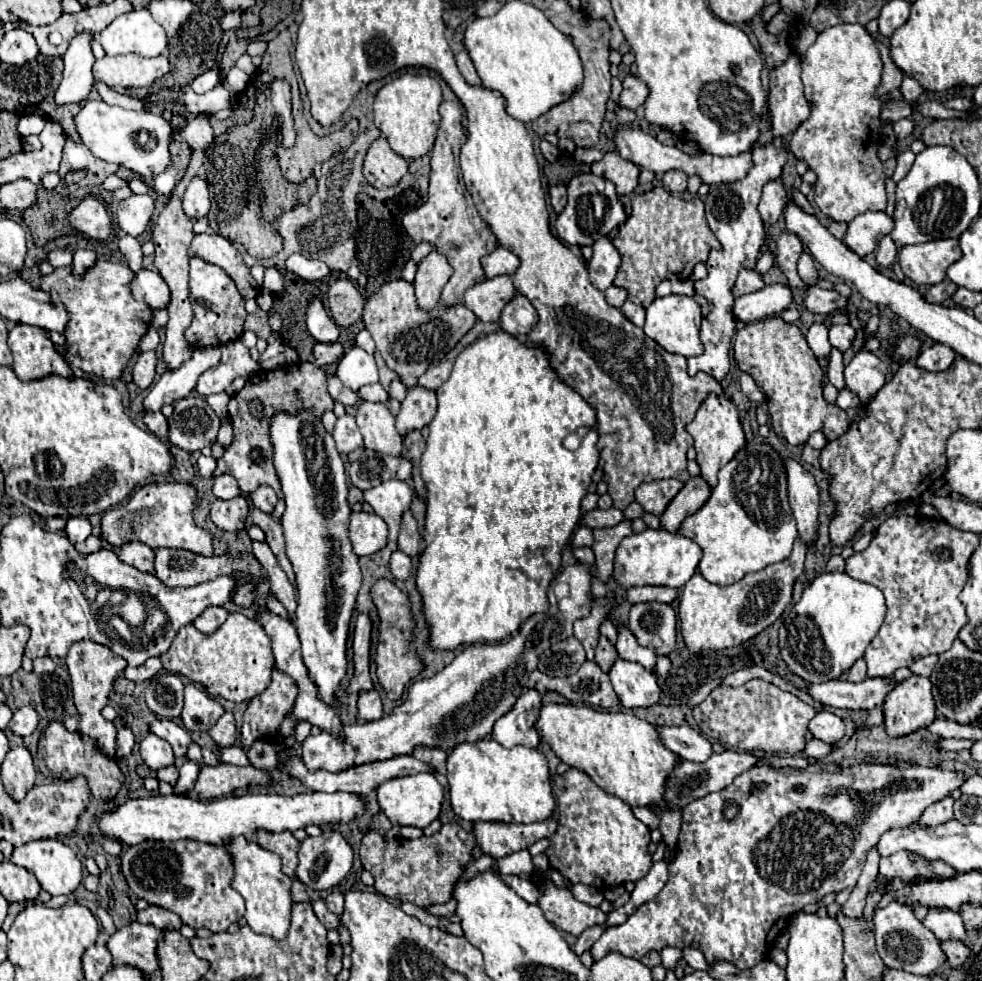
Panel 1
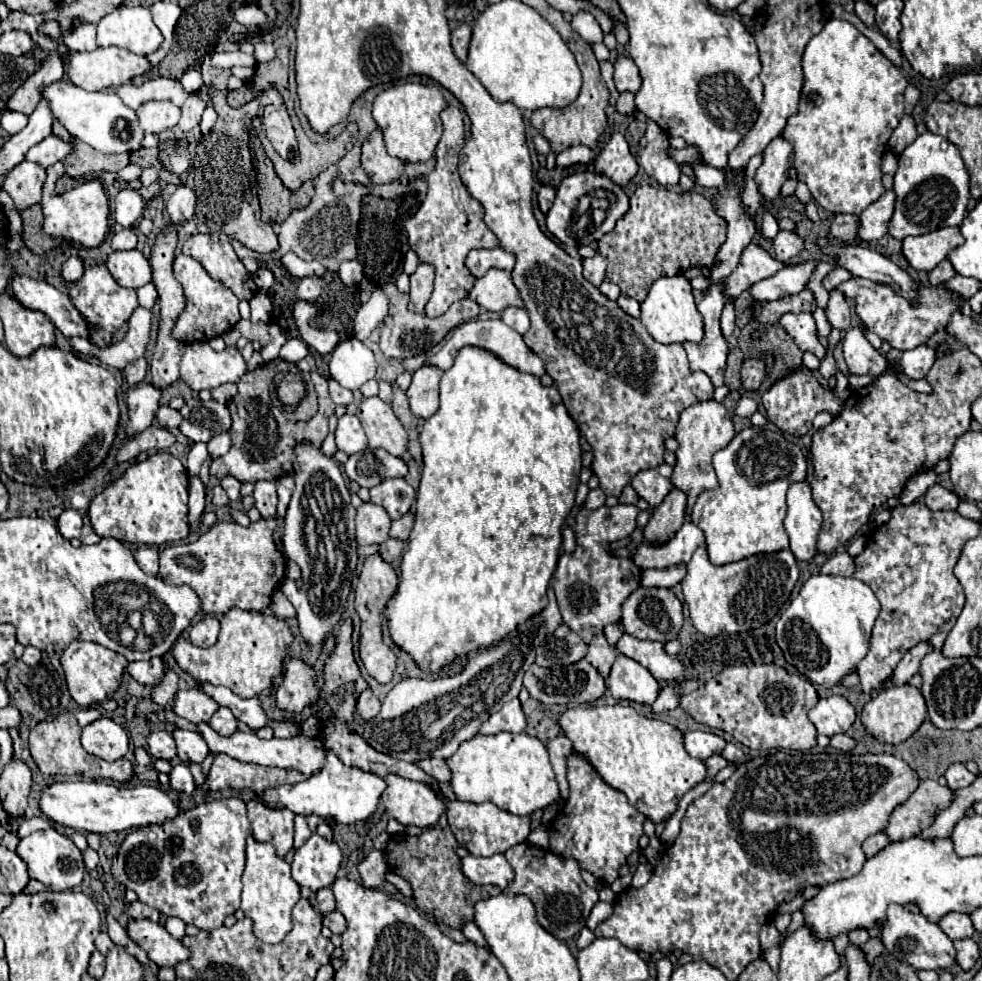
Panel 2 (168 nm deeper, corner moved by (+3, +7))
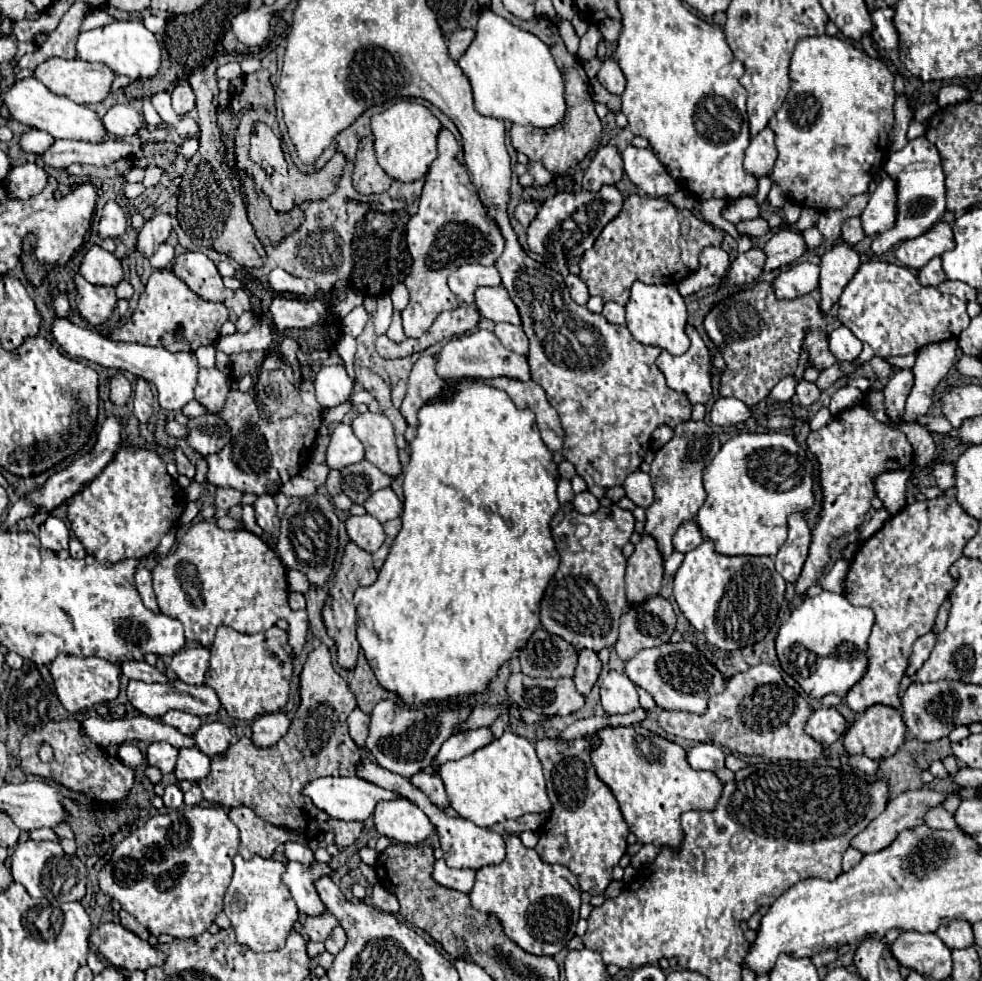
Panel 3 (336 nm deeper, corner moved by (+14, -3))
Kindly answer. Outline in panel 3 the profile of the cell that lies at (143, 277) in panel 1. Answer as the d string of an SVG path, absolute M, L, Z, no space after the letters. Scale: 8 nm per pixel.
M93 245L83 263L81 263L81 269L79 273L93 285L105 285L105 287L117 287L123 279L125 279L125 273L123 273L123 267L121 267L121 261L101 249L99 245Z

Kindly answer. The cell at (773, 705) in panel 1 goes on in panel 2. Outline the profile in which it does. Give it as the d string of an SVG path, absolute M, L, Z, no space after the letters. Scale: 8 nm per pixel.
M774 663L728 667L680 699L684 713L696 723L726 731L750 749L782 747L800 751L816 745L816 727L808 719L808 711L816 703L818 693L806 677L792 675Z

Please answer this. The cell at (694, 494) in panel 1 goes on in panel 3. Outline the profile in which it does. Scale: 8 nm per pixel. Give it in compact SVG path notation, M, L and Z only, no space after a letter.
M641 535L627 565L627 599L631 603L643 603L653 597L663 581L663 555L657 541L651 535Z

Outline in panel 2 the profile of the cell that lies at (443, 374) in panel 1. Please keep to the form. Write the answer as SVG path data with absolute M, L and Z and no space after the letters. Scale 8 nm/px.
M476 319L476 321L468 321L468 323L458 325L458 327L454 329L452 337L446 341L446 345L444 345L438 353L434 353L434 355L428 359L428 363L430 363L430 365L436 365L436 367L442 369L442 371L446 371L446 369L452 367L452 361L454 361L456 353L458 353L462 347L466 347L466 345L486 349L486 351L490 351L492 355L500 357L504 363L508 363L508 365L512 365L514 369L520 369L520 371L524 371L524 373L538 375L538 377L546 373L542 359L536 357L536 353L532 353L532 349L528 349L528 345L524 343L522 335L516 333L512 327L504 325L504 321L500 321L500 319L498 319L498 321L492 321L492 319L480 321L480 319Z

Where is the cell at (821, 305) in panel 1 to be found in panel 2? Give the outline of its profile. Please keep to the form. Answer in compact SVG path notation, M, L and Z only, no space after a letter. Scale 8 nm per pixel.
M852 277L850 281L842 283L838 289L846 297L856 299L856 313L865 328L876 333L878 337L882 337L894 349L908 351L918 345L924 345L934 333L946 329L952 313L960 311L966 303L964 297L960 297L958 293L952 293L950 289L928 287L922 283L916 283L916 285L918 285L916 303L910 303L908 299L894 293L890 285L880 285L880 283L862 279L862 277Z

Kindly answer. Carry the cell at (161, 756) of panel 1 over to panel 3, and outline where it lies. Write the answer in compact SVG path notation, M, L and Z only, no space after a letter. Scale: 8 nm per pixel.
M151 743L147 749L147 763L161 769L161 773L171 773L175 769L177 749L169 743Z

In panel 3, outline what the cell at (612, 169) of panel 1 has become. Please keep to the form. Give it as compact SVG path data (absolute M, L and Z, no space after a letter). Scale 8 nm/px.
M613 145L599 147L583 177L583 189L597 193L603 185L617 185L623 177L623 161Z

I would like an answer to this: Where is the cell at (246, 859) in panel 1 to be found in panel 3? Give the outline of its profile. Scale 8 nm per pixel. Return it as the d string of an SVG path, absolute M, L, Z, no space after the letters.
M235 855L233 863L235 873L225 893L225 915L231 919L231 925L237 933L237 941L255 953L281 949L299 915L297 905L289 895L289 889L281 881L285 865L275 859L263 859L259 855L249 861L245 861L241 855Z

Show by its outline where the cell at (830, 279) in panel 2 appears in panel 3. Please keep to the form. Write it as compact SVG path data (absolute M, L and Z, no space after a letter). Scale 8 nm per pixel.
M757 283L753 289L739 291L711 309L711 313L705 317L705 331L711 337L711 341L719 347L719 351L723 353L725 363L727 363L727 369L721 375L721 387L719 387L721 397L735 397L735 399L743 401L745 405L761 403L783 377L795 373L799 353L803 347L809 349L809 365L813 365L813 367L827 369L837 363L837 359L833 357L833 353L827 347L825 317L821 315L819 307L817 307L817 299L819 299L819 289L813 289L811 293L791 299L791 301L779 301L773 295L771 283Z

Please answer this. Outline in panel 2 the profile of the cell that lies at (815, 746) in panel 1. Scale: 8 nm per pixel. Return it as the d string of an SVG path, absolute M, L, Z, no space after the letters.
M834 735L832 737L832 747L848 753L848 751L852 751L856 747L856 741L852 737L848 737L848 735Z

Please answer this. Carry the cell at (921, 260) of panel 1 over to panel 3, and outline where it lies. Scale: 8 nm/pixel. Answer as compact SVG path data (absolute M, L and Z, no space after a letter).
M937 223L931 231L927 231L925 235L917 237L917 239L909 239L905 243L901 243L895 251L897 259L909 267L909 269L923 269L933 257L943 255L945 251L951 251L955 247L953 241L953 233L951 227L947 223Z

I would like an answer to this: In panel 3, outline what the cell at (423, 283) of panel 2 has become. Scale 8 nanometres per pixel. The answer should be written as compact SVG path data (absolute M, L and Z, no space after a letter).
M399 311L393 313L393 321L391 321L391 327L389 327L389 331L387 331L387 337L393 339L395 343L399 343L399 341L405 339L403 325L401 325L401 313L399 313Z

